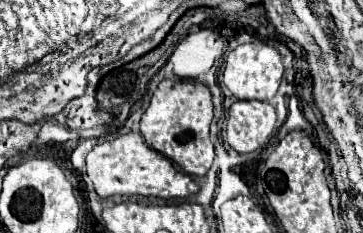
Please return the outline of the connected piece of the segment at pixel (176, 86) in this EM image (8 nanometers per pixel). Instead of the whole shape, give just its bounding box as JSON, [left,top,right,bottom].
[141,79,213,175]

